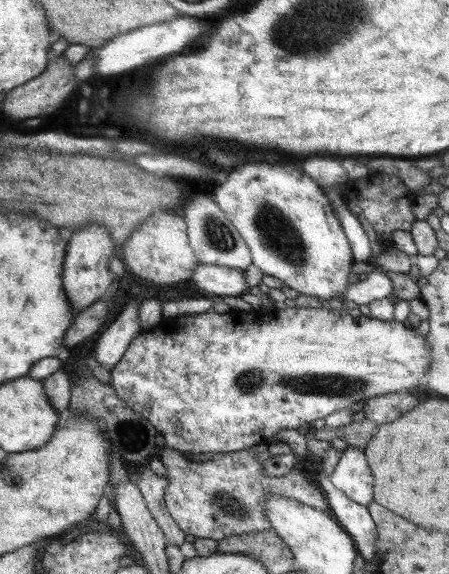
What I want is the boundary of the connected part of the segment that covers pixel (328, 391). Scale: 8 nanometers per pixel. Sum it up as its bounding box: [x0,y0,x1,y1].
[109,306,431,455]

